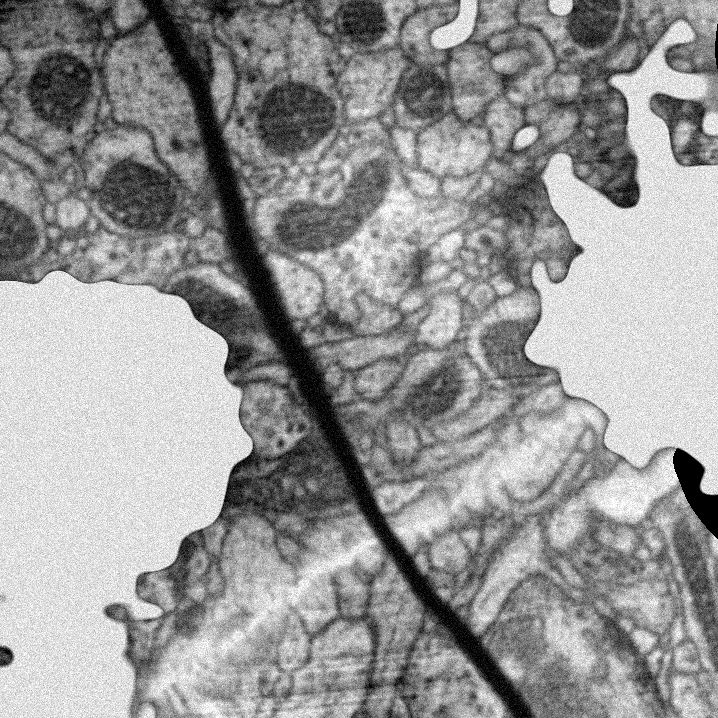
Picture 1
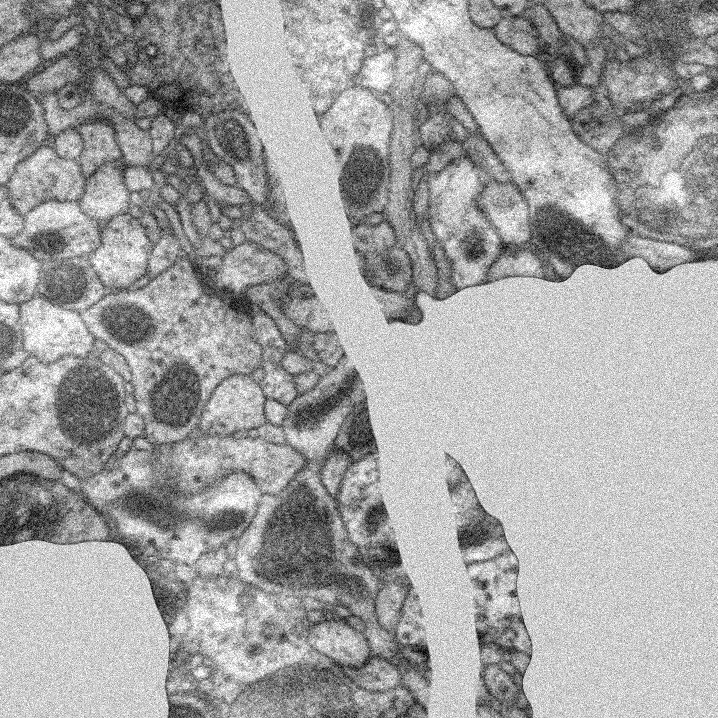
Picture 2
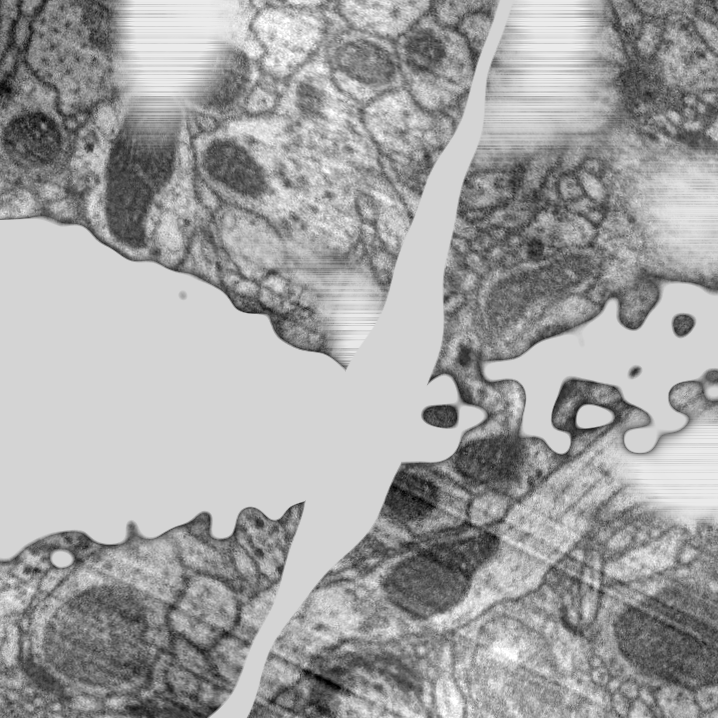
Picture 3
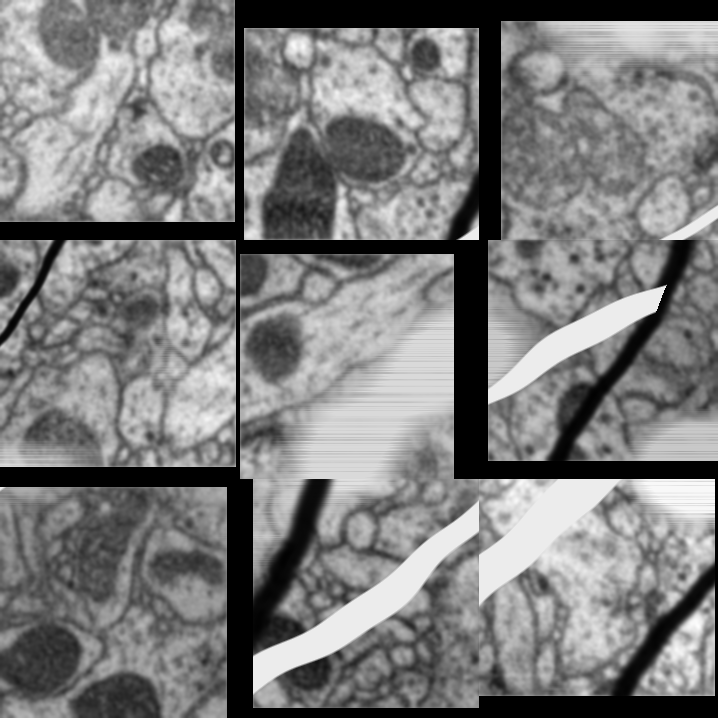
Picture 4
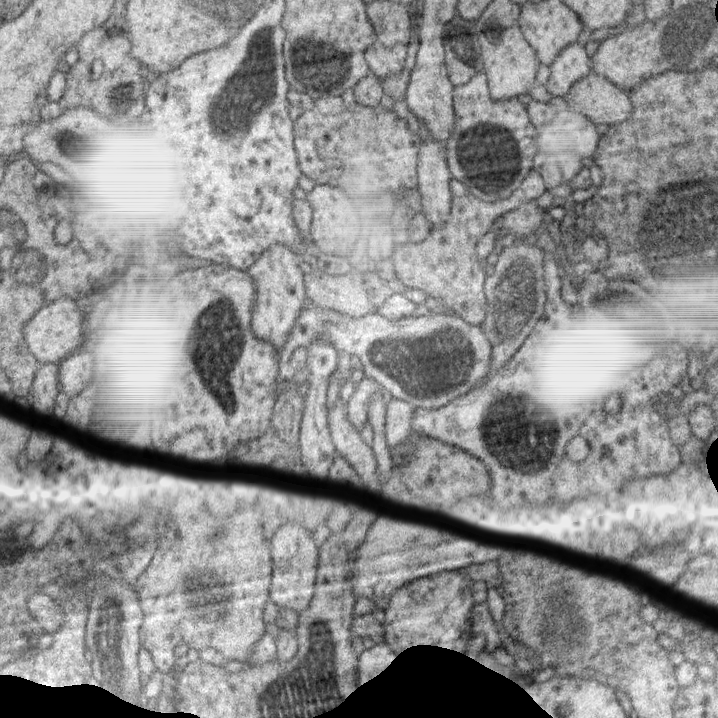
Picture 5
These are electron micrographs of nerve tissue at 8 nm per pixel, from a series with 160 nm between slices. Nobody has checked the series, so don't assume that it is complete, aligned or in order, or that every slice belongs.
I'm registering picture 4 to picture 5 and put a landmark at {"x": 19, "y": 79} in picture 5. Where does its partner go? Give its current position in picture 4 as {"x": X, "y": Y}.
{"x": 54, "y": 154}

